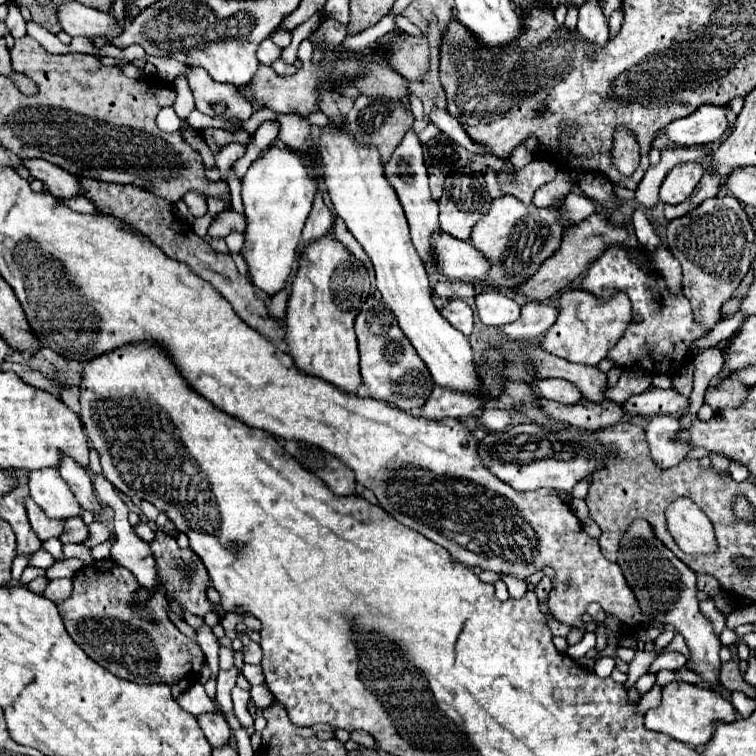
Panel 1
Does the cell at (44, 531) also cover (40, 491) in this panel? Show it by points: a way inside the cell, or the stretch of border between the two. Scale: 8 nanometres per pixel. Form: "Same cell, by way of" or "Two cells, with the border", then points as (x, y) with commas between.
Two cells, with the border (30, 496), (45, 511), (47, 517), (56, 520), (60, 519), (64, 522)

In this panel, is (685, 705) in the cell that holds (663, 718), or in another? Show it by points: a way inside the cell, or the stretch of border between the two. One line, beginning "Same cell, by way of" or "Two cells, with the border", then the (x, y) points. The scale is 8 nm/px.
Same cell, by way of (667, 710)

